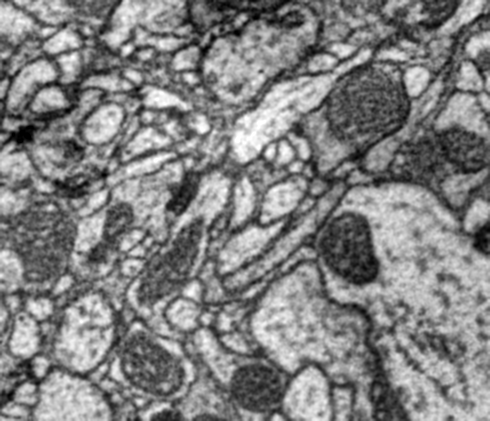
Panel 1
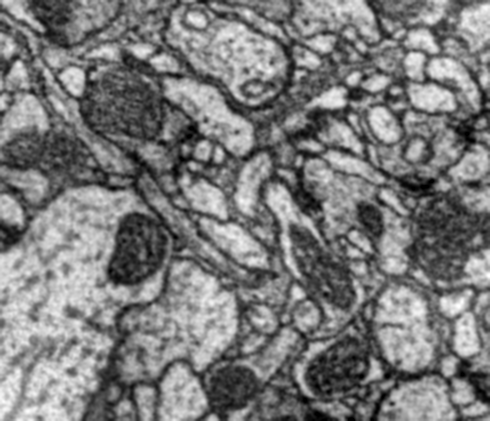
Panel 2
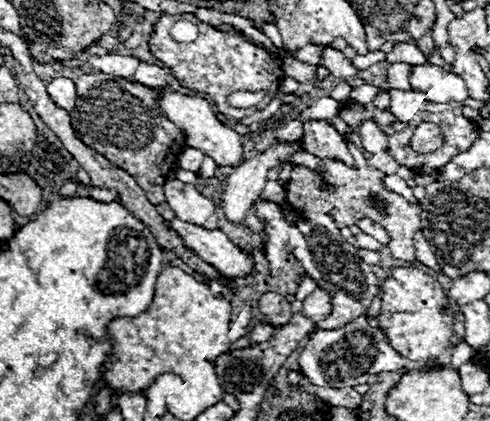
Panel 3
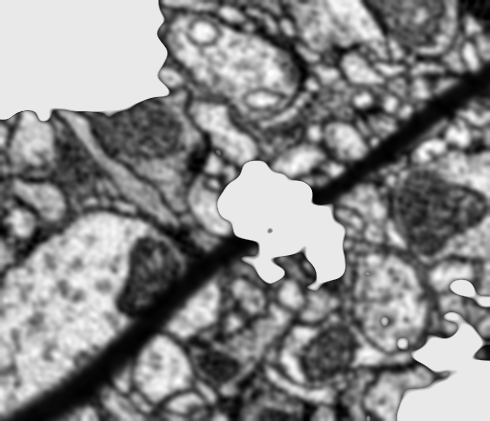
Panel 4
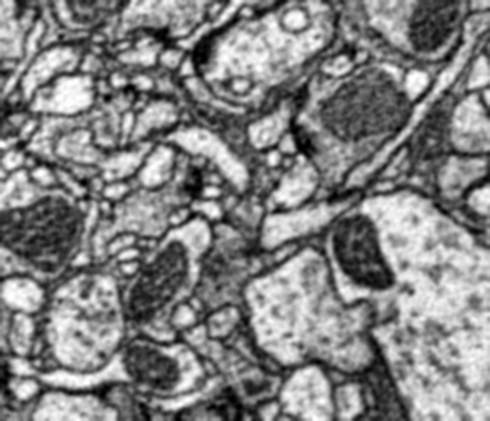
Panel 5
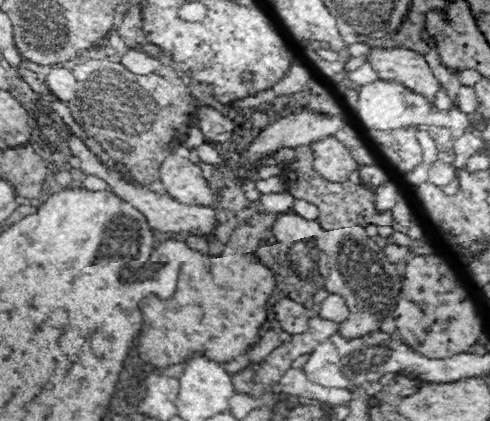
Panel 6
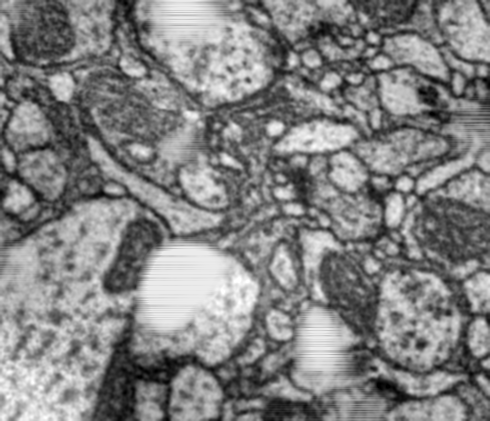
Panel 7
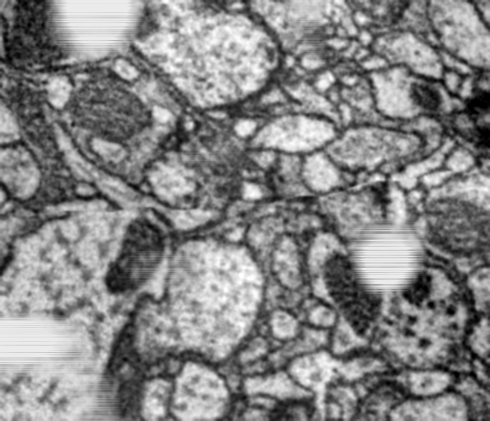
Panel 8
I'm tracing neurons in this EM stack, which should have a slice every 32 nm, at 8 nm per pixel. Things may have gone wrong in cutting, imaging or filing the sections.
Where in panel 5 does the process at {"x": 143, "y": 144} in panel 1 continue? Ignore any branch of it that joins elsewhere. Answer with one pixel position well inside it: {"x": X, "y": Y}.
{"x": 159, "y": 116}

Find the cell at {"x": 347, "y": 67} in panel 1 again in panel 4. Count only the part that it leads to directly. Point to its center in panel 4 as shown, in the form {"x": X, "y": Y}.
{"x": 215, "y": 120}

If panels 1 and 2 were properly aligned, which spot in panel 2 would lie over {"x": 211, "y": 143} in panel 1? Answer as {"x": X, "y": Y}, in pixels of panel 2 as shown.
{"x": 278, "y": 143}

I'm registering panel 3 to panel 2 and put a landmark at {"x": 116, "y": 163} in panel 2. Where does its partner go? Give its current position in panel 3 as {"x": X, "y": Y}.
{"x": 105, "y": 175}

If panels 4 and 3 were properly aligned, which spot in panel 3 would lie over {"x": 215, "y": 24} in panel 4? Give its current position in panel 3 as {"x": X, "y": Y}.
{"x": 196, "y": 24}

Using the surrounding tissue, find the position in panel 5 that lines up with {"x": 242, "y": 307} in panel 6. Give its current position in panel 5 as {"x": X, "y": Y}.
{"x": 271, "y": 313}

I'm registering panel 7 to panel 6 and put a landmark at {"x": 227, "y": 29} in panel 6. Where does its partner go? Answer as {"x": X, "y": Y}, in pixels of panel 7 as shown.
{"x": 215, "y": 38}

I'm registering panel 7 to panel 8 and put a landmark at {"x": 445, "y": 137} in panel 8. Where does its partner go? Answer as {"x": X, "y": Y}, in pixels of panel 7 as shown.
{"x": 473, "y": 137}

